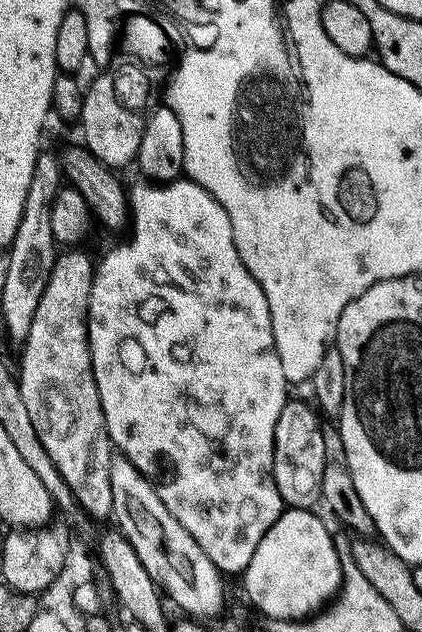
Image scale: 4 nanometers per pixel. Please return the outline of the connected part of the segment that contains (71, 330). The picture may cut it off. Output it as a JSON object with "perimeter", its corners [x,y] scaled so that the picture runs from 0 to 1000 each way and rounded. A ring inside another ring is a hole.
{"perimeter":[[[156,392],[135,403],[118,440],[95,468],[92,484],[76,500],[73,519],[50,549],[52,581],[38,585],[38,603],[47,627],[57,627],[57,646],[66,646],[76,677],[85,677],[95,703],[104,703],[104,715],[123,722],[123,734],[133,734],[142,753],[152,753],[152,766],[161,766],[182,805],[197,807],[213,820],[258,821],[268,810],[265,767],[258,759],[265,701],[251,682],[237,620],[227,614],[204,524],[227,415],[213,410],[209,397],[194,394],[204,392]]]}

